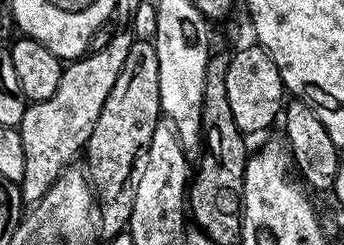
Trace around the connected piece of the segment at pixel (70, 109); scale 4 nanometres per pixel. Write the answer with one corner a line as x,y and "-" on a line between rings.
117,30
110,42
102,46
97,52
89,51
87,54
64,64
62,78
58,78
58,90
50,94
45,100
31,101
25,107
18,125
18,131
22,138
22,154
26,154
26,166
19,180
20,198
25,205
31,206
54,186
54,182
73,163
76,155
85,151
90,134
98,122
98,114
102,114
102,106
106,106
106,98
110,98
110,90
114,90
114,82
118,82
118,73
126,63
126,53
130,51
134,36
131,31

